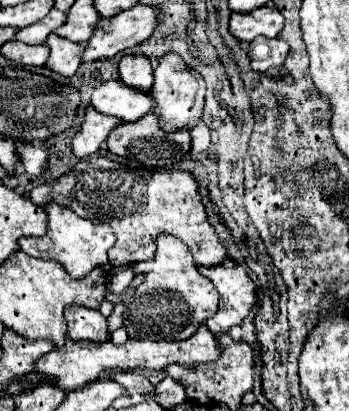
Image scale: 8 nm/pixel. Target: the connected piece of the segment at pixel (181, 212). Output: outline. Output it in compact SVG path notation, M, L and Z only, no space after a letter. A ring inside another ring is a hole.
M83 158L71 172L59 178L57 184L43 184L31 190L29 200L37 206L45 206L49 202L55 202L59 206L65 206L79 214L81 218L89 218L93 222L109 224L117 236L115 246L109 250L109 264L123 264L123 262L143 262L155 258L155 238L159 234L171 234L185 242L197 264L201 266L213 266L227 260L227 244L219 240L217 230L209 224L207 210L199 196L199 184L191 172L145 172L145 170L129 170L127 166L121 166L119 162L113 162L109 158Z

